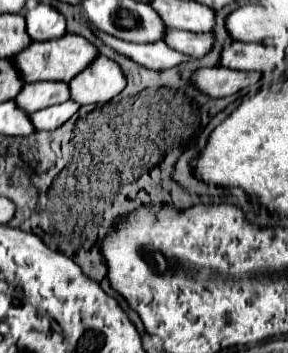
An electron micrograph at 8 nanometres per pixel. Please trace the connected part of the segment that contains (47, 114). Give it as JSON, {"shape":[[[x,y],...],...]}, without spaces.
{"shape":[[[65,101],[65,103],[31,113],[31,121],[37,127],[37,131],[51,131],[51,129],[57,129],[63,123],[67,123],[79,111],[79,107],[81,107],[79,103]]]}

